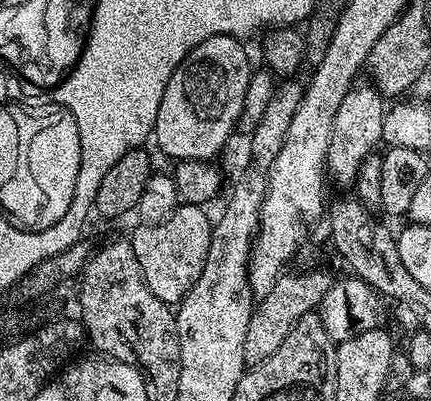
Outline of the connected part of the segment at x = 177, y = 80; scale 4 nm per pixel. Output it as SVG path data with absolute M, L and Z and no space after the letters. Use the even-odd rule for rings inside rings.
M212 36L185 55L185 61L171 74L152 139L174 161L212 161L225 148L229 135L238 127L244 106L247 71L245 48L236 36Z

